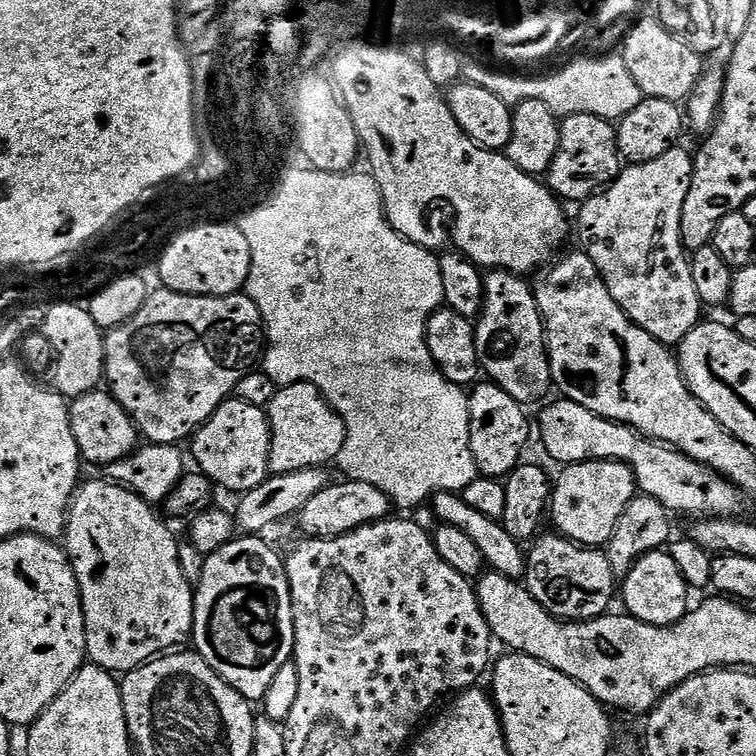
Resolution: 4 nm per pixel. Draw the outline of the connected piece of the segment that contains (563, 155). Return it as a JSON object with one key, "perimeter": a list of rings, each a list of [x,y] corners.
{"perimeter":[[[590,114],[563,117],[560,145],[554,162],[548,167],[546,183],[561,201],[583,202],[608,187],[622,171],[616,129],[609,121]]]}

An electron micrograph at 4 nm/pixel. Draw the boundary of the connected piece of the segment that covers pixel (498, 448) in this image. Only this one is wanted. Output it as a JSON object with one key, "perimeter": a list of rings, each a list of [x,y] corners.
{"perimeter":[[[480,382],[471,389],[470,450],[474,454],[477,469],[493,478],[507,477],[516,465],[525,459],[524,447],[528,444],[528,416],[525,405],[519,404],[506,390],[491,382]]]}

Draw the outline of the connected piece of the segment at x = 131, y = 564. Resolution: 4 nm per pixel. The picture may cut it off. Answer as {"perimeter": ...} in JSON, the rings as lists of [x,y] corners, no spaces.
{"perimeter":[[[103,479],[77,487],[68,510],[66,551],[76,572],[84,607],[87,659],[95,667],[123,674],[133,672],[169,650],[179,649],[183,645],[180,643],[191,637],[194,588],[182,574],[178,540],[156,517],[155,510],[148,505],[151,503],[141,493],[111,479]]]}

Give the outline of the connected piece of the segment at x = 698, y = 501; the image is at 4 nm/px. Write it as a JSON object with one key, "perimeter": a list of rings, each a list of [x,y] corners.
{"perimeter":[[[557,399],[557,404],[549,403],[549,408],[541,407],[540,412],[540,440],[548,451],[552,460],[557,460],[560,466],[569,464],[581,464],[587,460],[617,460],[627,464],[636,476],[636,487],[643,495],[662,502],[669,513],[685,512],[691,518],[732,518],[737,515],[740,508],[741,493],[733,484],[728,483],[724,477],[713,472],[711,468],[704,468],[701,464],[683,456],[676,449],[666,444],[659,444],[657,440],[647,440],[639,432],[626,424],[615,424],[613,420],[602,418],[586,406],[582,406],[573,400]]]}

